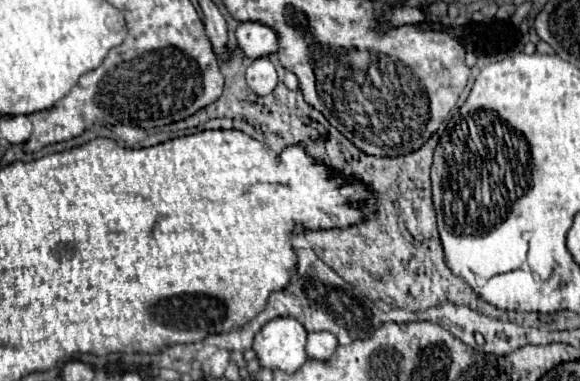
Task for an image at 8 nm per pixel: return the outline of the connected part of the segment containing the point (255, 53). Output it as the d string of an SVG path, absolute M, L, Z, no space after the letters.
M241 22L235 30L235 36L237 46L249 60L263 58L279 50L277 34L269 26L259 22Z

